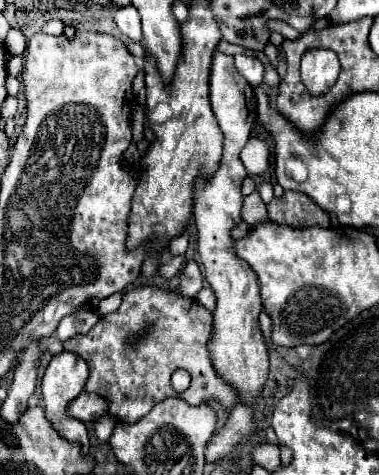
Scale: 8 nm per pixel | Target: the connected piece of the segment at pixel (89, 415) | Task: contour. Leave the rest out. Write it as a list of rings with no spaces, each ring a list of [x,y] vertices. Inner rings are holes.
[[[82,392],[68,404],[66,412],[70,418],[76,418],[82,422],[94,422],[106,414],[106,404],[104,404],[104,398],[100,398],[96,394]]]

